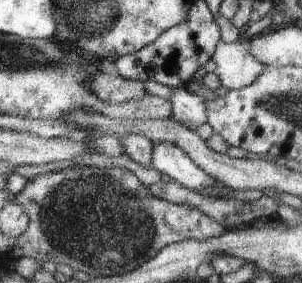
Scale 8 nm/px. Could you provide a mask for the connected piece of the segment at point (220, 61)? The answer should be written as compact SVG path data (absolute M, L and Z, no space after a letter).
M235 39L233 43L219 41L215 45L211 60L215 69L212 73L219 80L220 87L238 89L246 87L257 80L265 68L250 53L250 41Z

